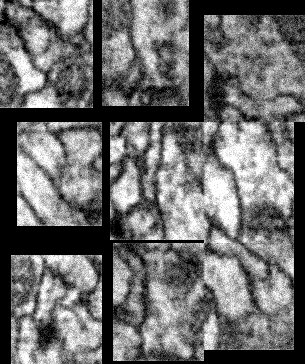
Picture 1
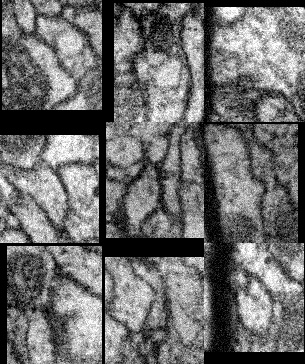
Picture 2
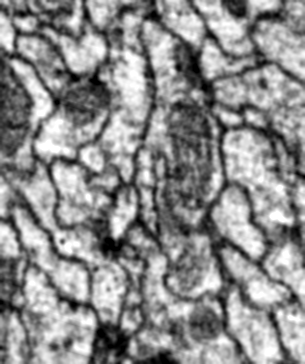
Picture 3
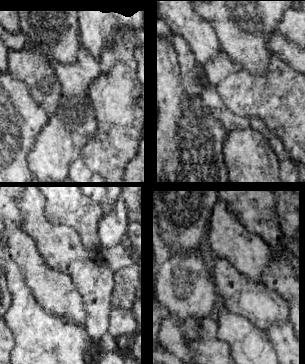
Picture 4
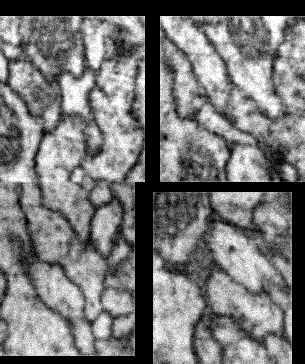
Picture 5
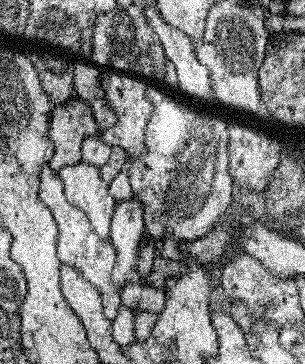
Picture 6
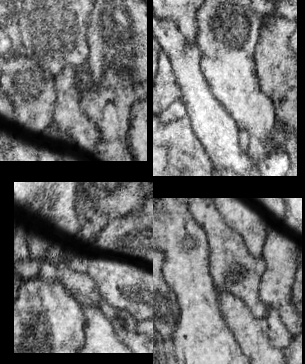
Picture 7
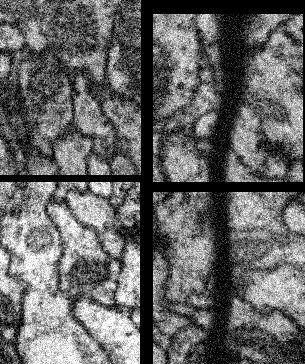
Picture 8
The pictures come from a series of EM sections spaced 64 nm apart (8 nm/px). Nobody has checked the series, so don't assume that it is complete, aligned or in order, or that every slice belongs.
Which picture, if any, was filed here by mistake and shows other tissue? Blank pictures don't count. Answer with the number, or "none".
none

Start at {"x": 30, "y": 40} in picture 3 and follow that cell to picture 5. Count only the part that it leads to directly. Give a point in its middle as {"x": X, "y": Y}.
{"x": 43, "y": 100}

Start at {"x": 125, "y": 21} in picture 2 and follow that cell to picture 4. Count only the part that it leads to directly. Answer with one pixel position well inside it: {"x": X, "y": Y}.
{"x": 75, "y": 79}

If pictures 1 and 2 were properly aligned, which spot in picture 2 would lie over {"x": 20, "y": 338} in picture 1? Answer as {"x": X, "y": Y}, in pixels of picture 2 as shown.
{"x": 31, "y": 329}

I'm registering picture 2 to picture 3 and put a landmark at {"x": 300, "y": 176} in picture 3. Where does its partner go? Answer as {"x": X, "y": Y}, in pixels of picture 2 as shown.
{"x": 265, "y": 178}

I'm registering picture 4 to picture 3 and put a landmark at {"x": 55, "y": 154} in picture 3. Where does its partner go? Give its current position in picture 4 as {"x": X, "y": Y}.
{"x": 46, "y": 164}

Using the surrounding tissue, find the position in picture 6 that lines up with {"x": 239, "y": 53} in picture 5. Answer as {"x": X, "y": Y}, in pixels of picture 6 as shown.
{"x": 225, "y": 63}

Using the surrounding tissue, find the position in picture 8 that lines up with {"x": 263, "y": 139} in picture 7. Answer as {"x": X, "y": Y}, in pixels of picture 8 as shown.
{"x": 252, "y": 141}

